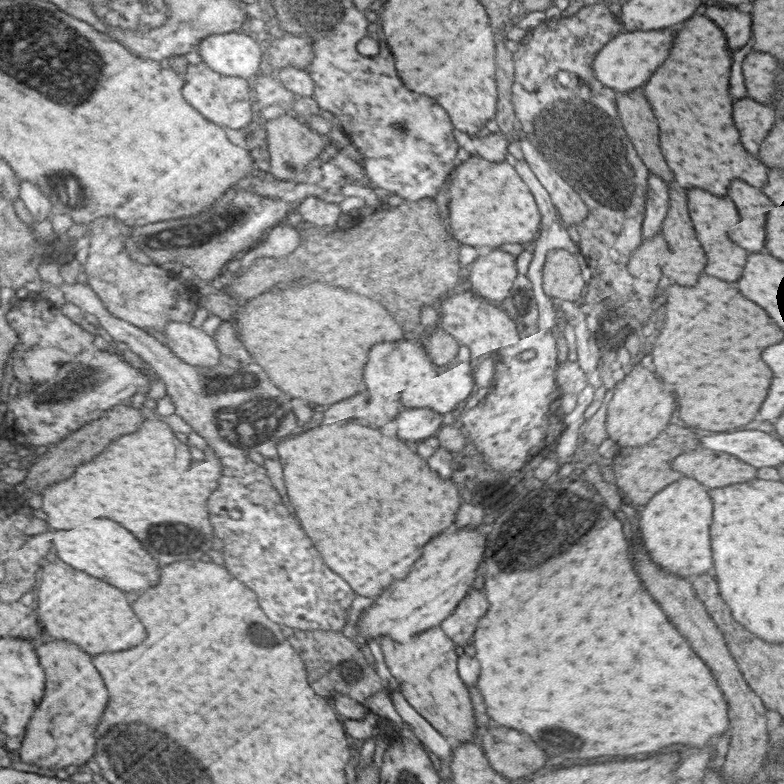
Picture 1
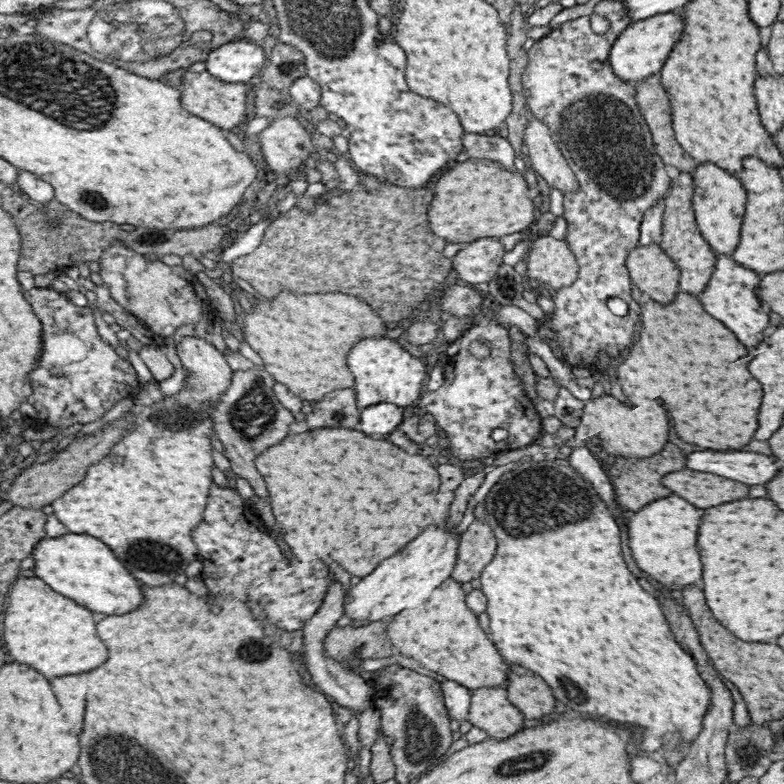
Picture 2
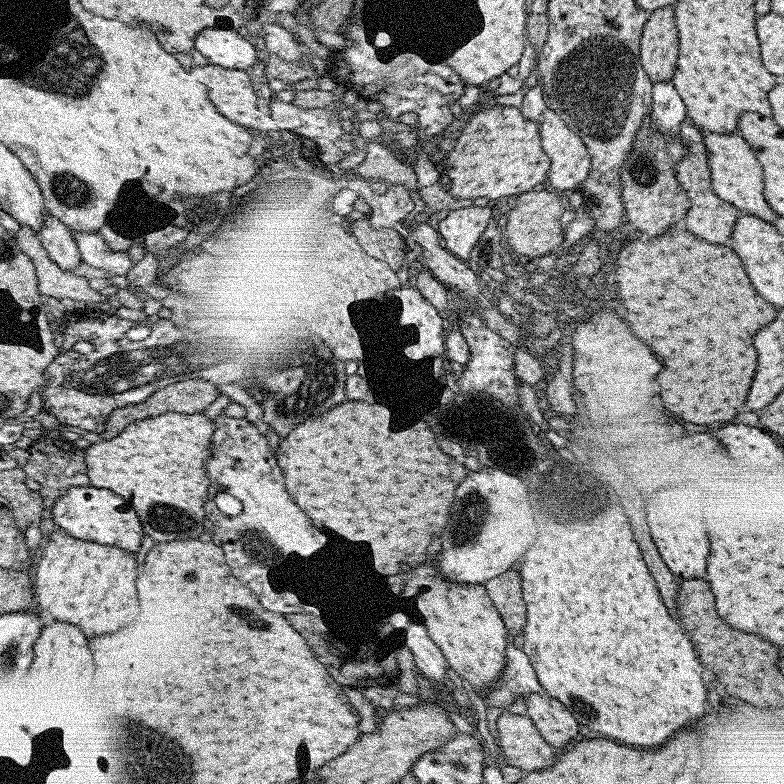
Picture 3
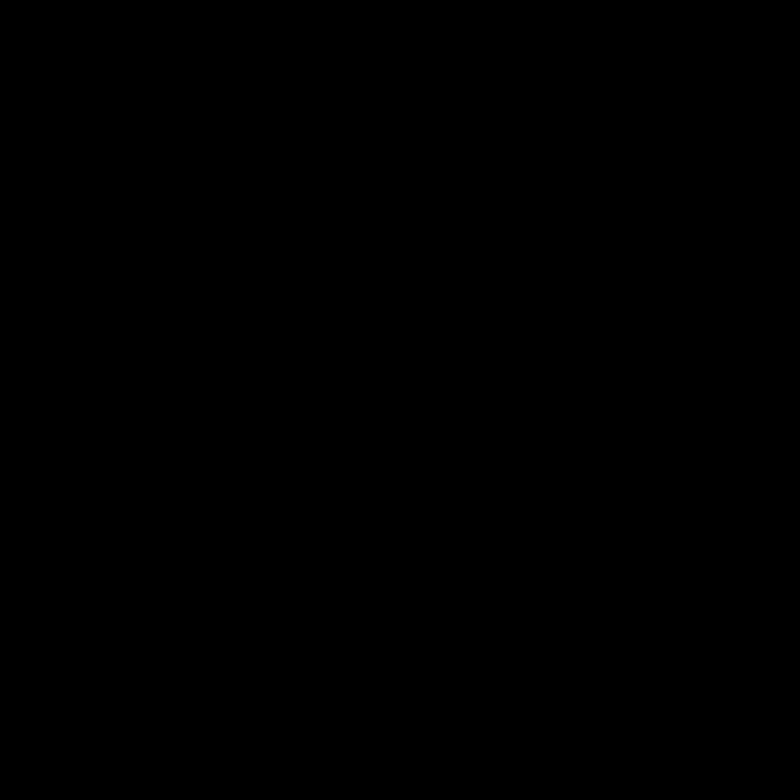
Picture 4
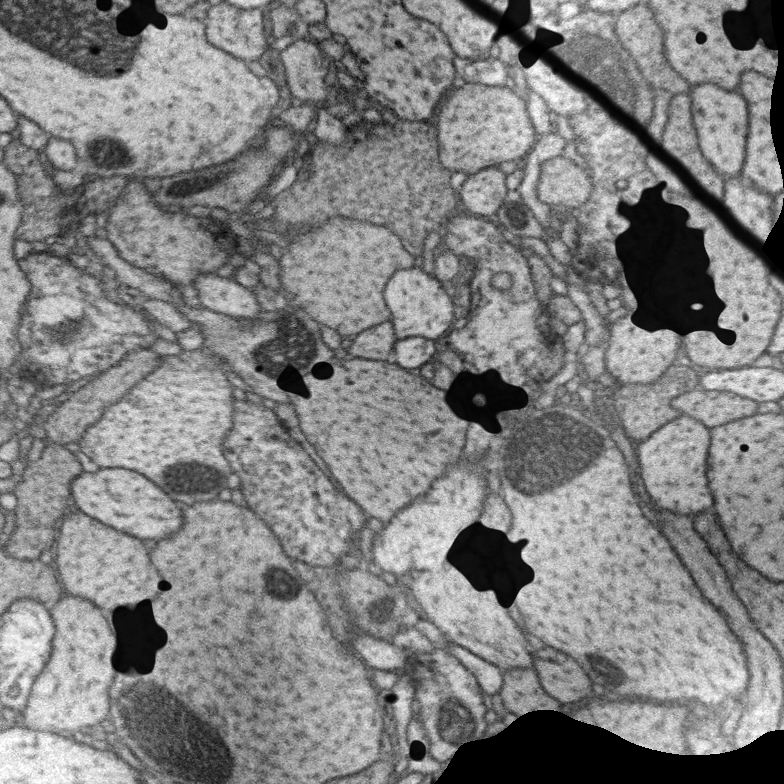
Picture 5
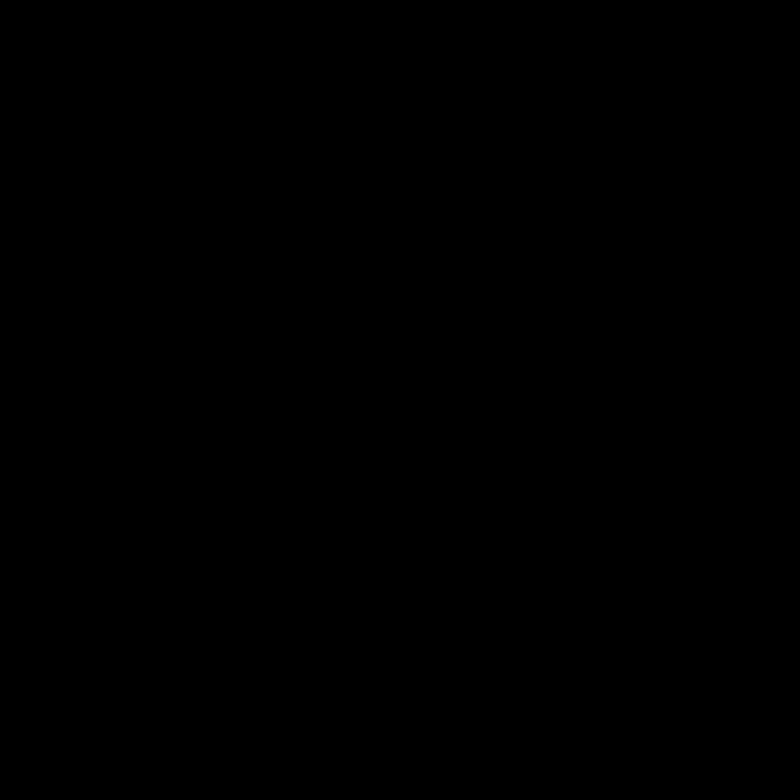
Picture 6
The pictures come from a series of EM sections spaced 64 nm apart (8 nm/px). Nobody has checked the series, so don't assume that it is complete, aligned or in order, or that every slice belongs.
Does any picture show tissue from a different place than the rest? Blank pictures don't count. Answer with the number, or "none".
none

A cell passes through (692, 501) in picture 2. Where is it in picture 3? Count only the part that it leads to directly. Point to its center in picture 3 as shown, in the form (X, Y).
(700, 456)

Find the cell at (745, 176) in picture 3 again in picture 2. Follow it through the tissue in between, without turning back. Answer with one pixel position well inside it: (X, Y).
(717, 204)

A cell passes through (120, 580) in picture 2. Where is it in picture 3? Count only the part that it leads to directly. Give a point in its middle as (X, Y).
(90, 513)

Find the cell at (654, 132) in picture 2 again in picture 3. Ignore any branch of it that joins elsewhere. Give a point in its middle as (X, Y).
(658, 43)

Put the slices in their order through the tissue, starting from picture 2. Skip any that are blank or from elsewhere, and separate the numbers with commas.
2, 5, 1, 3

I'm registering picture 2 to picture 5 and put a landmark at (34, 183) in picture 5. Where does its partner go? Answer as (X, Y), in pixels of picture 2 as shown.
(21, 221)

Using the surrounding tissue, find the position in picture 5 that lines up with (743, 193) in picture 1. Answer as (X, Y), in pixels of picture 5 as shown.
(757, 87)

